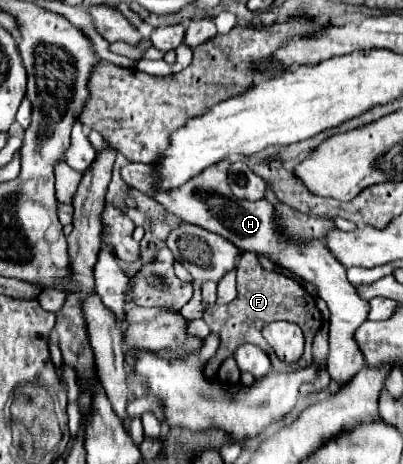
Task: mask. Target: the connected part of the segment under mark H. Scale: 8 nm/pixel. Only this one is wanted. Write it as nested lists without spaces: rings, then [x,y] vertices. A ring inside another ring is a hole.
[[[220,160],[214,166],[202,170],[200,174],[192,176],[186,184],[172,190],[162,190],[156,184],[156,172],[150,164],[126,164],[120,174],[124,182],[130,188],[136,188],[144,192],[146,196],[160,202],[168,212],[176,214],[188,224],[202,226],[210,232],[220,234],[222,238],[230,240],[240,250],[256,252],[262,256],[268,256],[270,260],[282,264],[284,268],[298,274],[302,280],[314,284],[318,288],[318,296],[328,304],[330,310],[330,354],[328,354],[328,372],[332,378],[348,382],[354,378],[364,366],[364,354],[360,352],[354,332],[368,320],[368,300],[360,298],[356,288],[346,278],[346,268],[330,254],[326,246],[320,242],[310,244],[288,244],[276,230],[274,222],[274,206],[270,202],[238,202],[236,196],[232,196],[232,190],[228,186],[228,168],[230,160]]]

